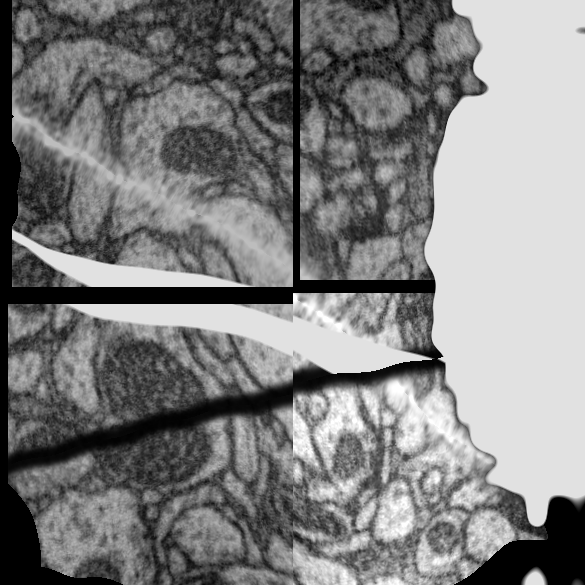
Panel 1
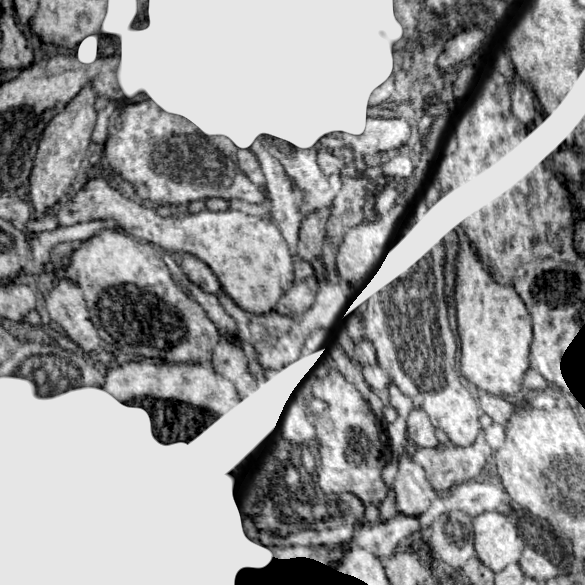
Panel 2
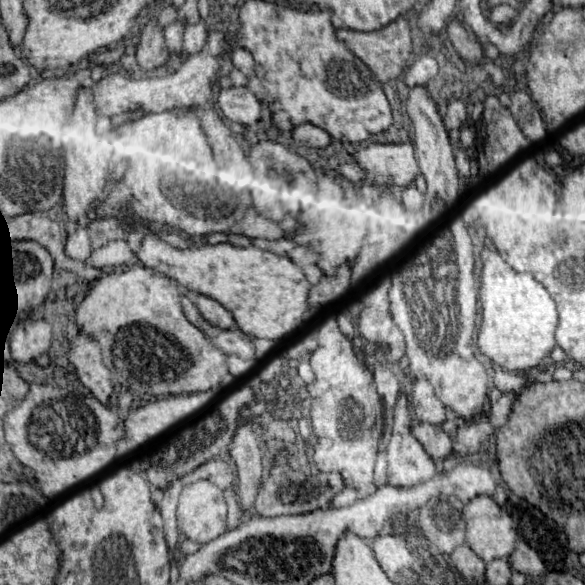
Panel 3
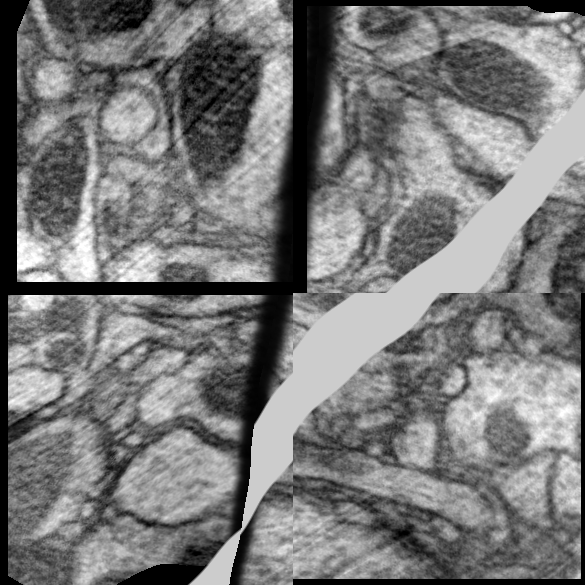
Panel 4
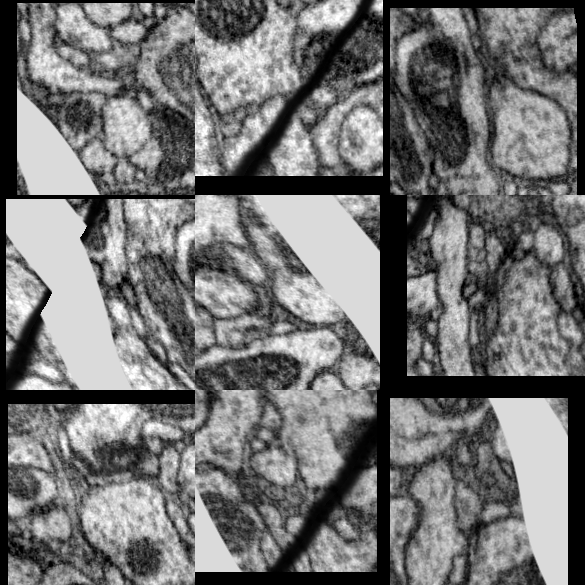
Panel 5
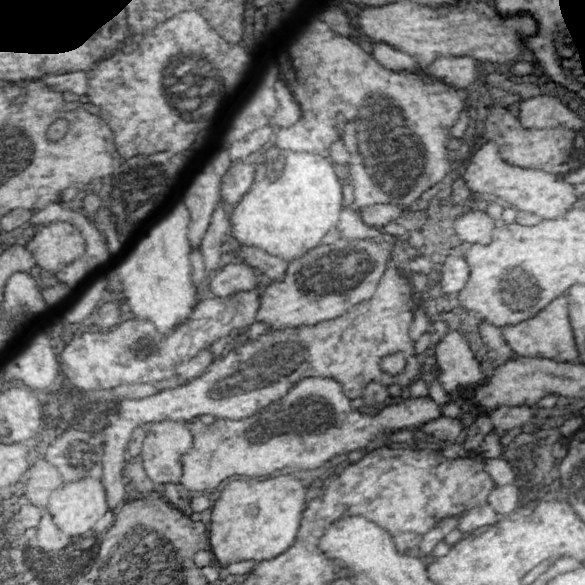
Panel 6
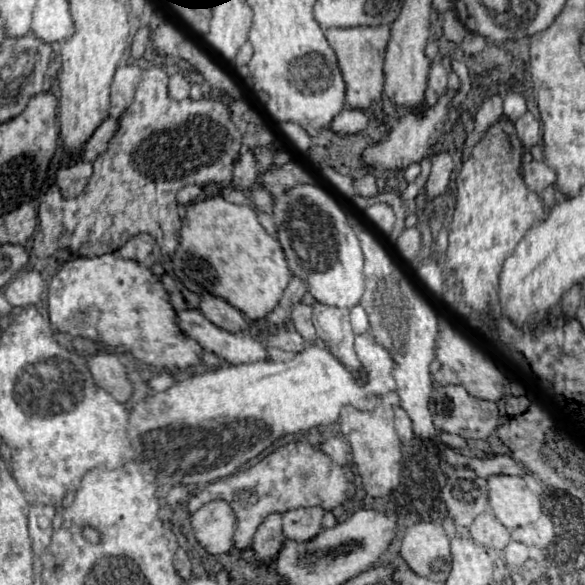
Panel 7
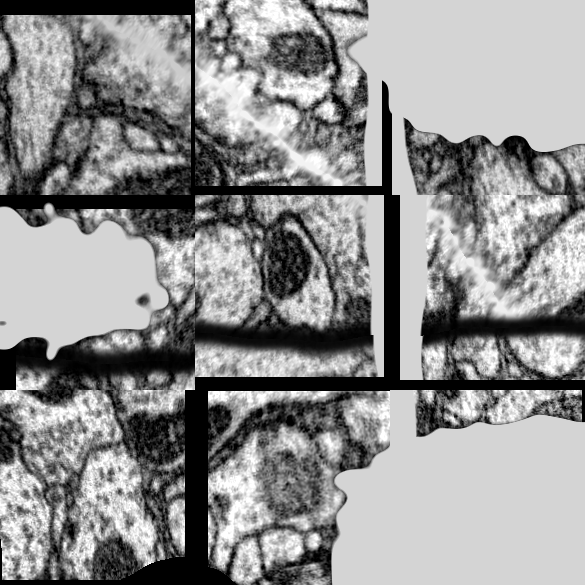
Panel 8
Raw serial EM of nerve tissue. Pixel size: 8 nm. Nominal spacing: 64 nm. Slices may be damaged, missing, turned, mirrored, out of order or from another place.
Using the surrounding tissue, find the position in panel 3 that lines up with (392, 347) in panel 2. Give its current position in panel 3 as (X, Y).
(407, 319)

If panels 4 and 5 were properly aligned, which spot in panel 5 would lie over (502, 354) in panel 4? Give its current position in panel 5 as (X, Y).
(288, 448)

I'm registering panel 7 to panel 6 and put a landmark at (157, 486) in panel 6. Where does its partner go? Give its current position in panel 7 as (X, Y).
(499, 428)

